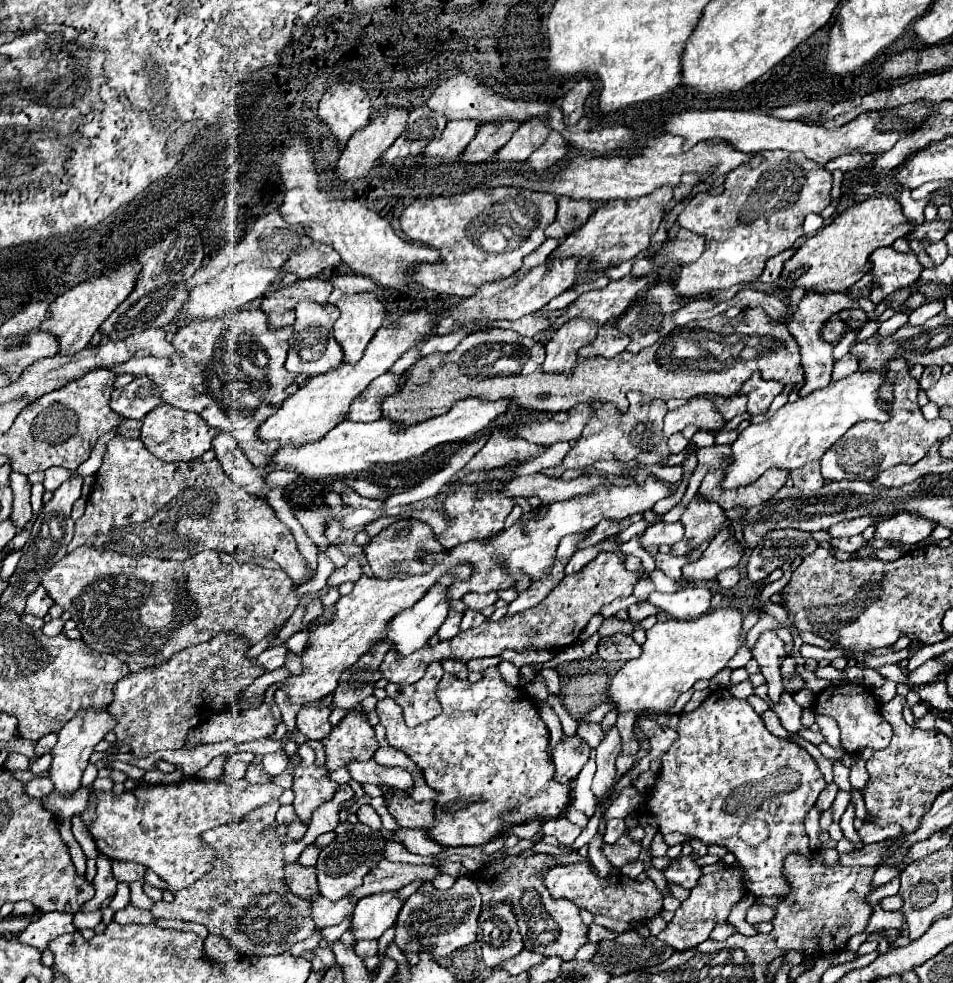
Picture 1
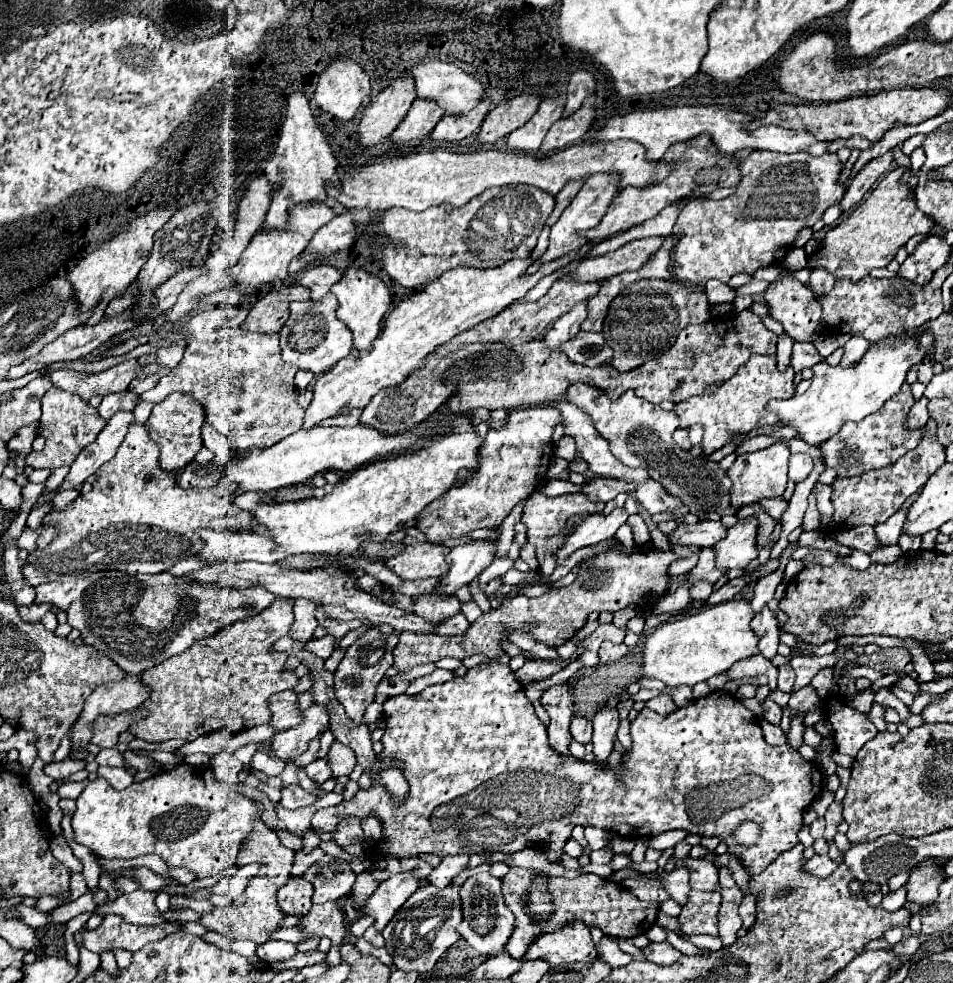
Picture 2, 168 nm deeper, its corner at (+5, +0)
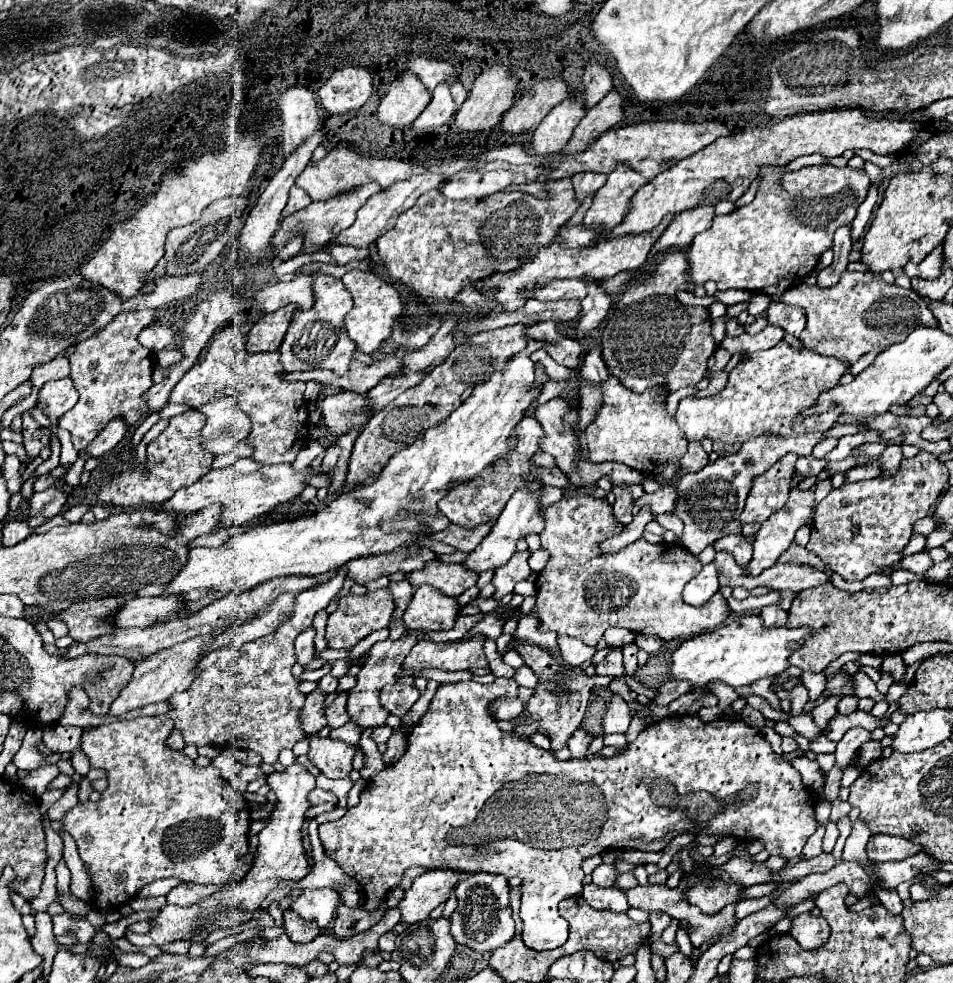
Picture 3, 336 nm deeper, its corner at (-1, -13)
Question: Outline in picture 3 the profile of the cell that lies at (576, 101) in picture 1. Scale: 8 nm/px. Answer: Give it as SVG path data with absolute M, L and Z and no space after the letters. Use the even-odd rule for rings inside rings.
M590 65L582 77L584 81L584 107L590 109L592 105L596 105L600 99L604 99L608 95L608 91L612 89L612 79L610 73L600 67L600 65Z

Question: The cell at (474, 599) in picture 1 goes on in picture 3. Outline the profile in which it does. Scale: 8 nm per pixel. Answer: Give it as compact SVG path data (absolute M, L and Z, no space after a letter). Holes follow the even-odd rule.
M530 551L514 553L514 557L504 567L500 567L500 569L494 571L492 585L496 587L496 593L494 593L496 599L502 599L504 595L512 593L514 591L514 585L518 581L524 581L530 575L528 557L530 557Z

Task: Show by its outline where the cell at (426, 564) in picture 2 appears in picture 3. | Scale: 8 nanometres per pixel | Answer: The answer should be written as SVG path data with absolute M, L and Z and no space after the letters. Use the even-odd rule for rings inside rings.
M432 561L426 563L424 569L408 573L406 579L418 589L422 585L430 585L438 591L442 591L448 597L458 597L462 595L468 587L476 585L478 575L468 571L466 567L458 563L442 563L442 561Z

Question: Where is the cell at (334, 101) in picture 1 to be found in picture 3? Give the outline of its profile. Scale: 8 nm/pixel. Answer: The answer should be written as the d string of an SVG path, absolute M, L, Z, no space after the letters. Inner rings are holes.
M346 67L332 73L320 87L320 105L332 115L346 115L358 111L372 95L372 75L362 67Z

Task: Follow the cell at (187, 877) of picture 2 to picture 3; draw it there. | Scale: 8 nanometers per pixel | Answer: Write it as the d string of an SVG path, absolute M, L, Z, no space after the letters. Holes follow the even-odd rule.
M60 861L58 867L56 867L56 879L58 879L58 893L60 895L64 895L64 893L72 895L72 891L70 891L70 871L68 871L64 861Z

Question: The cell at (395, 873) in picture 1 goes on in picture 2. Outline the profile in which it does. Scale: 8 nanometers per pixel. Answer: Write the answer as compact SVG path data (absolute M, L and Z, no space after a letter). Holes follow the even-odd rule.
M326 902L326 904L314 904L310 914L306 914L296 924L304 936L326 936L332 940L332 948L326 956L326 962L330 966L340 964L340 946L346 938L346 926L340 910L340 902Z

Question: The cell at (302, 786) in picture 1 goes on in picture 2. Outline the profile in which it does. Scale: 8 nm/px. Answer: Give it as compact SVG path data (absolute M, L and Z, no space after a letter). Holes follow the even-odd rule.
M292 786L292 788L284 788L284 790L282 790L282 800L280 800L280 804L282 804L284 808L294 810L294 808L300 808L300 806L308 806L308 804L312 804L312 802L316 802L316 796L304 792L300 786Z

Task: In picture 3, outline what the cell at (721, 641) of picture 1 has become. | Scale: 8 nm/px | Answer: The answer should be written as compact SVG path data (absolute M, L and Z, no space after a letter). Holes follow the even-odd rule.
M742 615L734 619L732 623L720 625L710 633L700 633L692 639L686 639L680 643L680 647L674 649L670 655L670 669L672 679L676 681L688 681L692 689L708 687L712 681L722 681L730 687L750 685L760 677L772 677L780 675L784 669L788 669L788 641L802 641L808 637L808 627L800 629L786 629L786 627L770 627L766 629L762 625L762 619L758 615Z

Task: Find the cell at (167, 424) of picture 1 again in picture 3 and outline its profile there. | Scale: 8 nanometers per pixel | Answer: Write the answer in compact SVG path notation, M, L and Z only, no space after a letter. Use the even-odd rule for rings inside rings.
M188 409L170 419L168 427L148 445L146 463L130 471L118 473L104 481L98 489L98 501L116 507L144 507L150 503L168 501L180 487L196 483L202 475L210 471L214 455L204 451L200 445L200 431L204 427L204 415L196 409Z

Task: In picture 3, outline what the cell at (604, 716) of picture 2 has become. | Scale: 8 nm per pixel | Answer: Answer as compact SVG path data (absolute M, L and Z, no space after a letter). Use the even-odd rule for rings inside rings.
M614 695L614 699L608 705L608 711L604 715L604 735L610 733L626 733L628 725L630 725L632 713L626 705L626 701L620 695Z

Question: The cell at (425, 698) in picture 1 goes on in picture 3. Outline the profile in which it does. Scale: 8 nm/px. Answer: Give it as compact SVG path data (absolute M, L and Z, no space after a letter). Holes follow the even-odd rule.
M394 683L394 685L386 685L380 693L380 703L386 711L390 711L392 715L404 717L410 707L416 703L416 699L420 697L418 687L414 685L402 685L402 683Z

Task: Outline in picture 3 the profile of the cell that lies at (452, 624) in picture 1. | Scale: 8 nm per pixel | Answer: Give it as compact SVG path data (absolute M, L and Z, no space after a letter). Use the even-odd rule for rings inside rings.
M428 585L416 589L402 621L410 629L420 631L442 631L452 629L460 613L456 599L442 595L438 589Z

